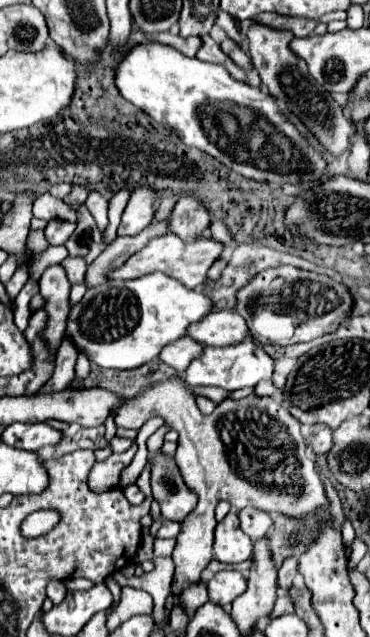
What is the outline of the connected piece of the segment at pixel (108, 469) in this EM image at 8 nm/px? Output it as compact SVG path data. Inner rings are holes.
M134 442L126 452L112 454L104 462L95 462L88 475L90 490L92 492L102 493L120 486L120 472L132 462L136 451L137 444ZM120 466L122 466L122 470L120 470Z

